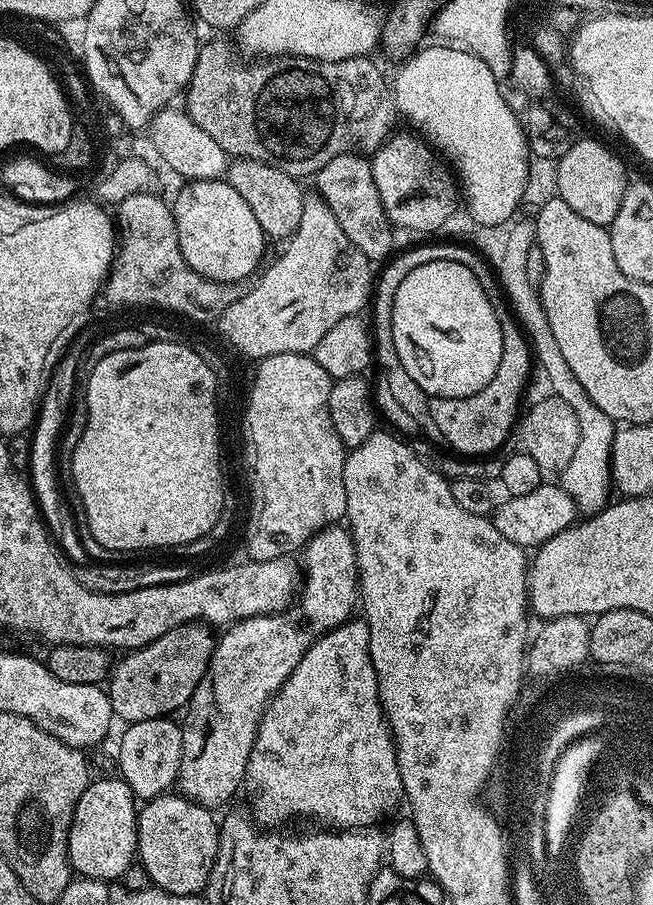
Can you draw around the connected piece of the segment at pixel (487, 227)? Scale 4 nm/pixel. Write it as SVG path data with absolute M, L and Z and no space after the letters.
M515 217L507 225L480 224L476 221L470 232L469 247L476 249L488 262L489 267L500 281L503 295L512 305L517 324L524 329L528 343L532 345L534 360L544 367L548 375L550 390L560 396L562 402L570 402L570 406L578 414L578 447L574 449L574 458L570 458L570 466L562 473L562 486L576 500L576 507L581 513L595 514L609 503L608 491L614 488L612 478L612 449L616 447L617 421L610 419L594 402L590 402L590 394L582 390L582 382L574 378L574 370L566 366L566 358L558 341L554 338L554 330L550 330L550 318L546 318L546 310L540 301L538 286L529 279L526 271L528 252L535 245L535 223L528 217Z

